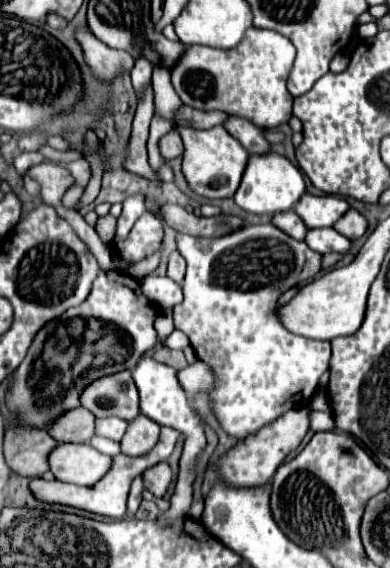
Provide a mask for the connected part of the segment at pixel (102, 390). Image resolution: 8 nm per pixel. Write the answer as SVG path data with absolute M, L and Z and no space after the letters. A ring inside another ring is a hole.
M129 370L93 380L81 392L79 402L99 418L117 416L129 422L139 414L139 394Z

